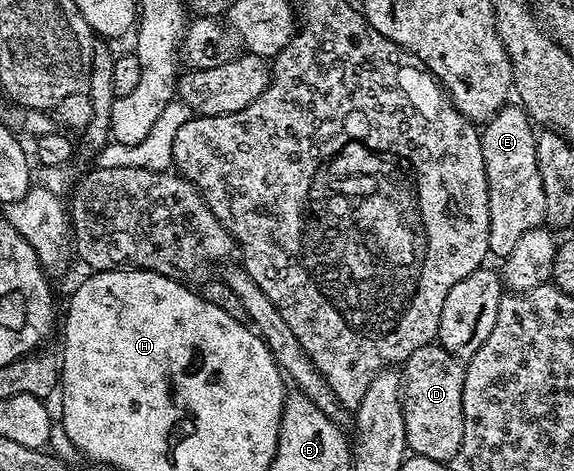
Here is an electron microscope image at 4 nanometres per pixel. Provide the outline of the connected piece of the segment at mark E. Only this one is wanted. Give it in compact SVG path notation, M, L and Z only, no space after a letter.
M508 104L482 123L479 139L489 188L489 251L502 260L513 252L525 232L540 229L547 220L535 147L537 130L522 105Z

